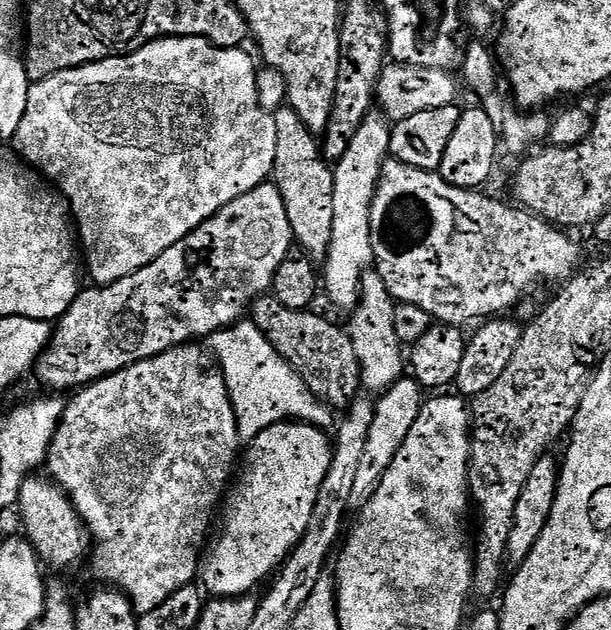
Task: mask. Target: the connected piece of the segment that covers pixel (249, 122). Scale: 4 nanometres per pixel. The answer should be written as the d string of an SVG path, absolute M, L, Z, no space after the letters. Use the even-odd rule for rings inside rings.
M159 38L157 42L145 45L148 50L144 50L144 54L136 50L136 58L129 54L123 58L107 58L31 83L18 135L20 157L67 199L87 275L89 272L93 279L91 281L97 287L111 286L150 265L182 239L197 233L234 200L267 183L273 177L275 168L275 120L269 111L260 107L260 94L256 91L256 66L247 54L247 49L224 50L221 46L211 46L198 38ZM84 78L88 78L92 86L84 86Z

